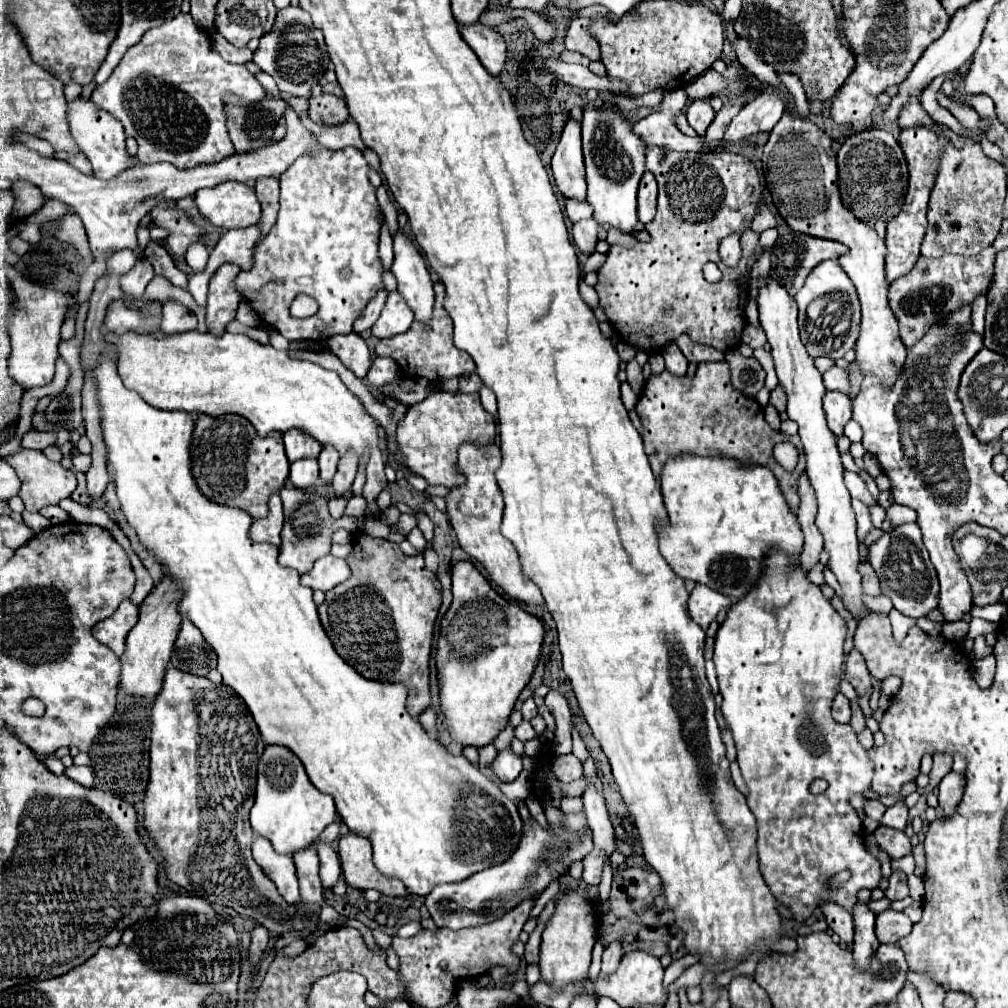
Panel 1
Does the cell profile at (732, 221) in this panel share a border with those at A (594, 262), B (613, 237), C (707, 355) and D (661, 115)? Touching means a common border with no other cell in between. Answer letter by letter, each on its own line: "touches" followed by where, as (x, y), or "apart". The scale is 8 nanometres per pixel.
A: touches (602, 263)
B: touches (630, 246)
C: touches (698, 343)
D: touches (677, 151)

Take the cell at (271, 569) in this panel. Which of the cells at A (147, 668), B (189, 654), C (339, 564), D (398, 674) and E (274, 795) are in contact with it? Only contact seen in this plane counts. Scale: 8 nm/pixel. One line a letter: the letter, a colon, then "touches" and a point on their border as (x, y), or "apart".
A: touches (179, 598)
B: touches (203, 639)
C: touches (304, 585)
D: touches (359, 673)
E: touches (306, 773)

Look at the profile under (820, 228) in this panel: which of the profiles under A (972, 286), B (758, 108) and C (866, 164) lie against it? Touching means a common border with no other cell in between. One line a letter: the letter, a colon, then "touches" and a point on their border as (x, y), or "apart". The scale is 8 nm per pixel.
A: touches (895, 317)
B: touches (777, 122)
C: touches (840, 197)

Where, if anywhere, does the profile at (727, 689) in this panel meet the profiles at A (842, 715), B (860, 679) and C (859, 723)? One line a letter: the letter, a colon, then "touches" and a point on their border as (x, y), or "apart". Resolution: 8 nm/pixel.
A: touches (831, 714)
B: touches (843, 666)
C: touches (852, 728)

